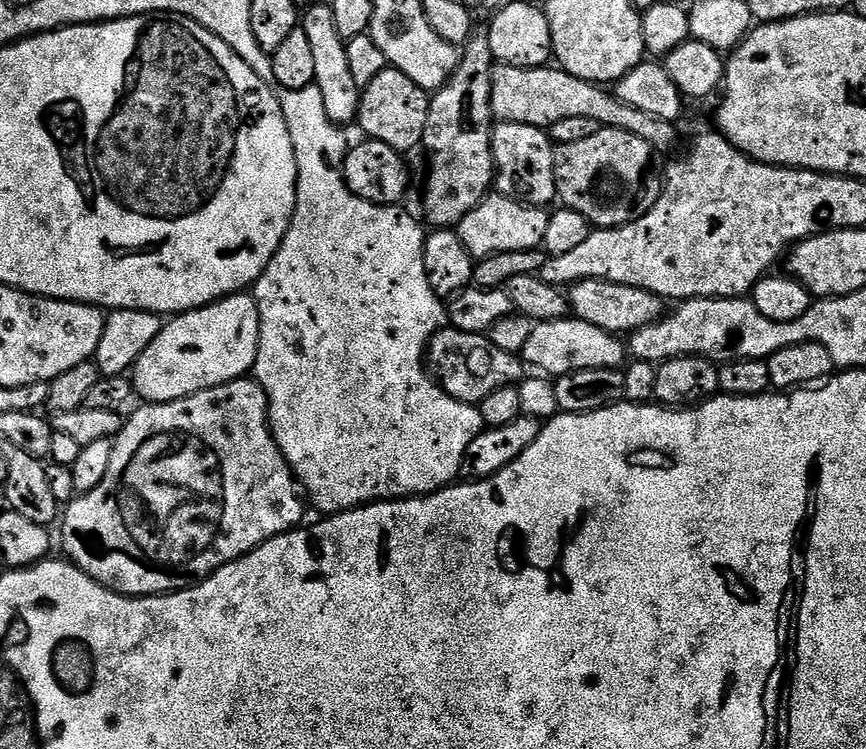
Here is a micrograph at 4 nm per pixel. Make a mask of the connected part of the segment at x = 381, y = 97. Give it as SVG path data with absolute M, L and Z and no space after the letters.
M389 66L382 70L382 74L378 74L378 78L374 78L374 82L370 82L370 86L362 90L358 125L367 139L386 142L386 146L409 154L423 145L430 104L429 93L422 86L410 82L406 74Z

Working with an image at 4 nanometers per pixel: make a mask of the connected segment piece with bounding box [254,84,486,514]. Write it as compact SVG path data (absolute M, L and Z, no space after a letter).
M311 84L302 90L283 90L279 97L298 162L296 213L292 215L288 233L280 244L280 249L274 254L270 266L266 266L264 275L256 279L254 285L260 315L260 345L256 355L254 379L268 395L268 422L272 437L276 439L276 445L292 467L292 472L306 493L311 507L313 504L318 511L324 512L320 514L348 512L351 508L362 508L377 500L406 500L410 496L429 496L432 492L448 487L461 475L466 446L470 446L470 442L478 438L486 425L477 405L467 404L446 394L446 390L426 371L428 345L432 343L432 337L446 324L446 304L441 296L434 294L430 278L426 278L425 225L419 219L416 221L410 213L403 212L403 207L371 204L369 200L354 195L348 189L343 170L350 140L340 133L343 132L341 125L333 122L330 114L326 114L322 90Z

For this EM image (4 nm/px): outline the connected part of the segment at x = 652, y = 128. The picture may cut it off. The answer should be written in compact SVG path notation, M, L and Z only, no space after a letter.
M497 63L492 69L492 115L497 121L505 124L525 124L535 128L551 129L554 122L562 122L562 118L594 118L594 122L606 128L621 128L627 132L638 134L657 153L672 152L680 140L677 125L671 120L654 118L642 110L638 110L619 100L607 87L591 84L589 80L574 78L569 72L559 66L542 68L519 68L513 64Z

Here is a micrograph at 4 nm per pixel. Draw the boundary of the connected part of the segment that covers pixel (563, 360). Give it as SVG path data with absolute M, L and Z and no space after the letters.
M565 318L537 324L534 334L530 334L526 342L522 359L525 365L532 367L533 364L537 373L547 374L552 378L578 370L623 369L626 364L626 344L619 335L598 330L598 326L590 326L590 322Z

